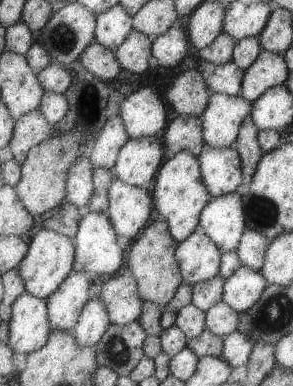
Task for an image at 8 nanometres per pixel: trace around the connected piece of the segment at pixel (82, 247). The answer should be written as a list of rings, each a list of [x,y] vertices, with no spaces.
[[[84,212],[79,225],[79,232],[73,239],[75,244],[74,272],[94,276],[111,276],[124,266],[124,250],[118,244],[119,232],[112,224],[111,218],[104,212]]]

